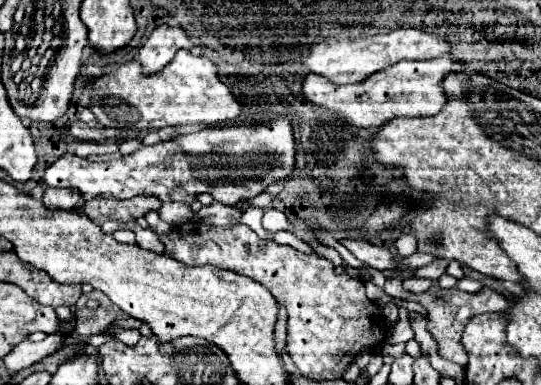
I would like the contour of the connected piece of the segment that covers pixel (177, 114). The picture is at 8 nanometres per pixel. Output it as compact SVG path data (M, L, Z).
M187 49L177 51L175 59L155 75L143 75L141 63L131 59L117 71L93 79L85 89L91 93L91 99L115 99L115 103L109 103L107 107L109 113L93 113L105 127L129 127L141 119L155 129L167 125L217 125L235 119L241 111L229 87L221 83L215 63L203 55L193 55Z

